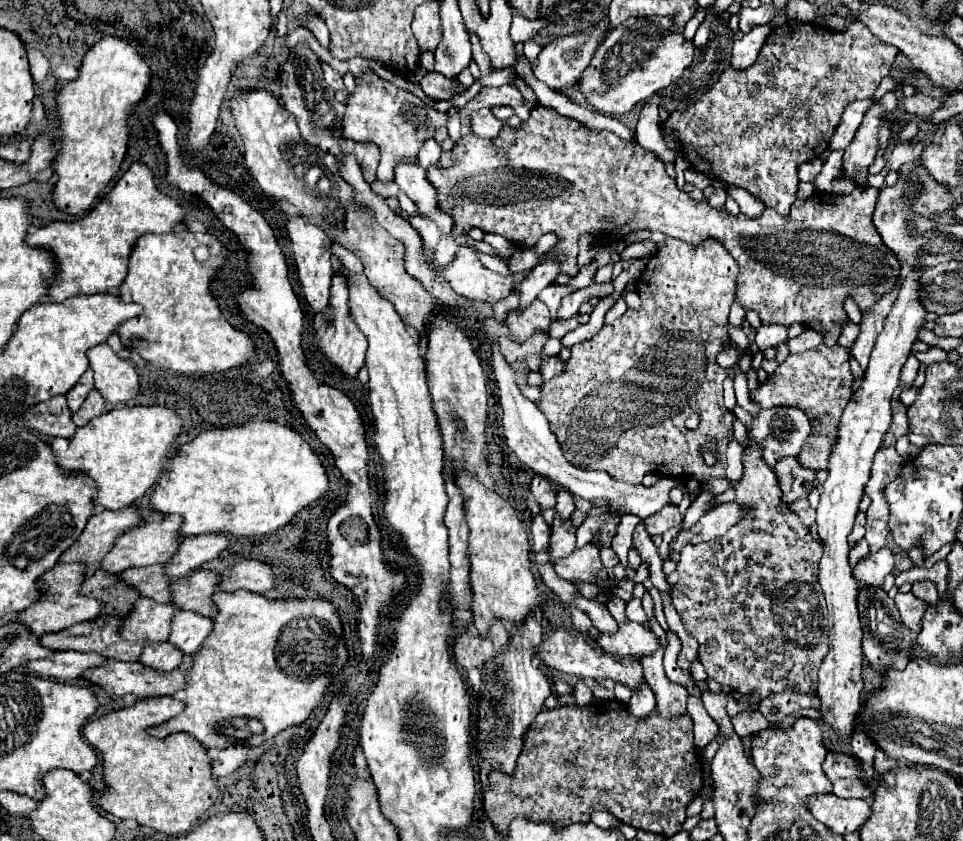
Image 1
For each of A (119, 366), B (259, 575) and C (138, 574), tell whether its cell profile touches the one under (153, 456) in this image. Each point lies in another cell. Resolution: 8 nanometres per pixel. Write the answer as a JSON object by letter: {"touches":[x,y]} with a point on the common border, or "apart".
{"A":{"touches":[118,404]},"B":"apart","C":"apart"}

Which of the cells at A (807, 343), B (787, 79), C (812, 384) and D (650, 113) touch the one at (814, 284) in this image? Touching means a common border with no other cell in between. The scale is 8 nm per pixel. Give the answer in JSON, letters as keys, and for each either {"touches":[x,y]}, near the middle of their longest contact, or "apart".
{"A":{"touches":[817,332]},"B":{"touches":[778,212]},"C":{"touches":[829,345]},"D":{"touches":[649,151]}}

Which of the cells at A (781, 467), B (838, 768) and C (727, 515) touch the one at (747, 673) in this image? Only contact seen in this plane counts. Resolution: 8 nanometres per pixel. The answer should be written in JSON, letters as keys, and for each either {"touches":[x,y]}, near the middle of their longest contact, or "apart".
{"A":{"touches":[778,486]},"B":"apart","C":{"touches":[721,535]}}

